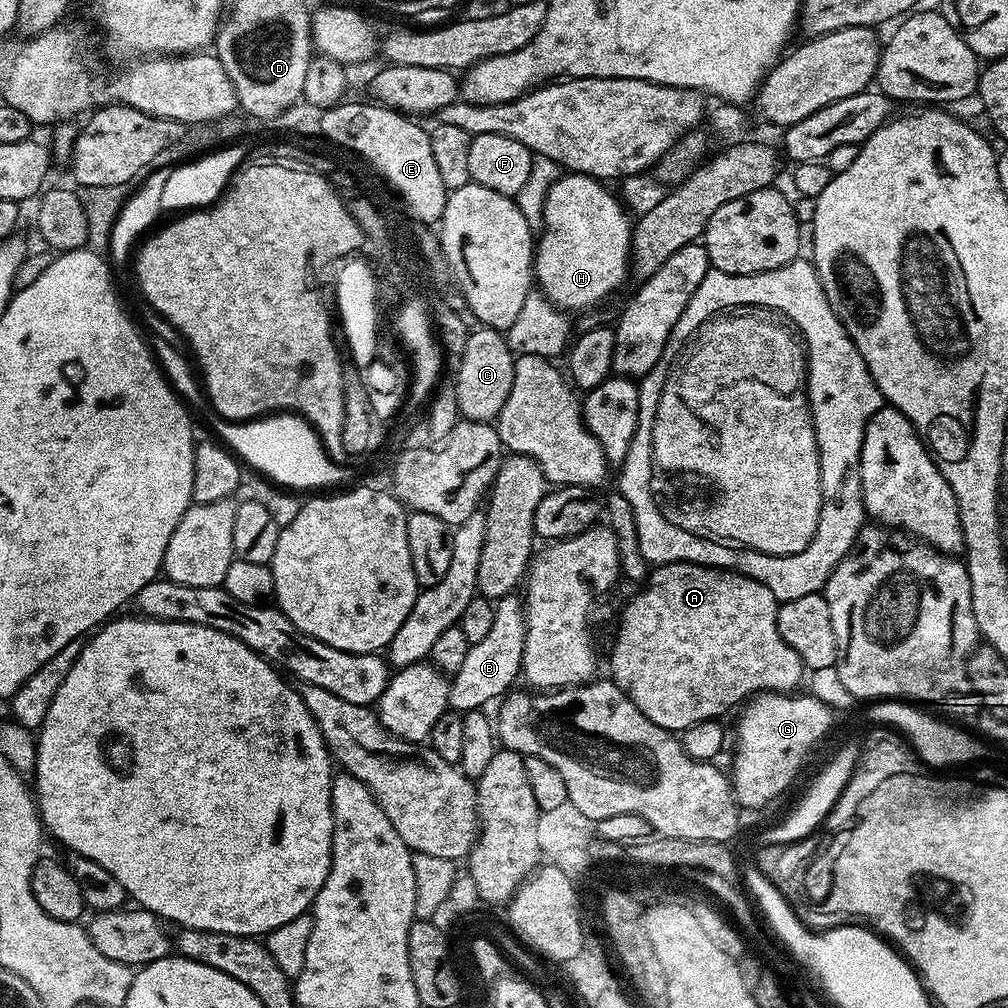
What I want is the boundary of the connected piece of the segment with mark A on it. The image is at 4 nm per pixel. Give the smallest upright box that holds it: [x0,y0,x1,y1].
[610,562,806,734]

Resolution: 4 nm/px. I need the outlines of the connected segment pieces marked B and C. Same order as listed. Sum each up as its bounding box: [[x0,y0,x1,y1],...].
[[448,593,526,714],[456,326,514,422]]

